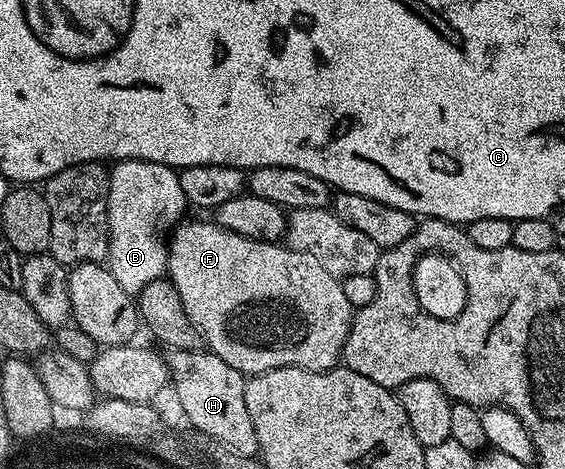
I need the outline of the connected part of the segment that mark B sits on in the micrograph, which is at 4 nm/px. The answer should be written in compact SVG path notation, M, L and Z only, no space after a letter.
M134 159L117 161L111 167L108 196L109 256L106 262L120 286L130 295L136 296L145 284L167 273L169 251L160 232L176 226L185 217L185 210L188 210L188 203L173 167Z

